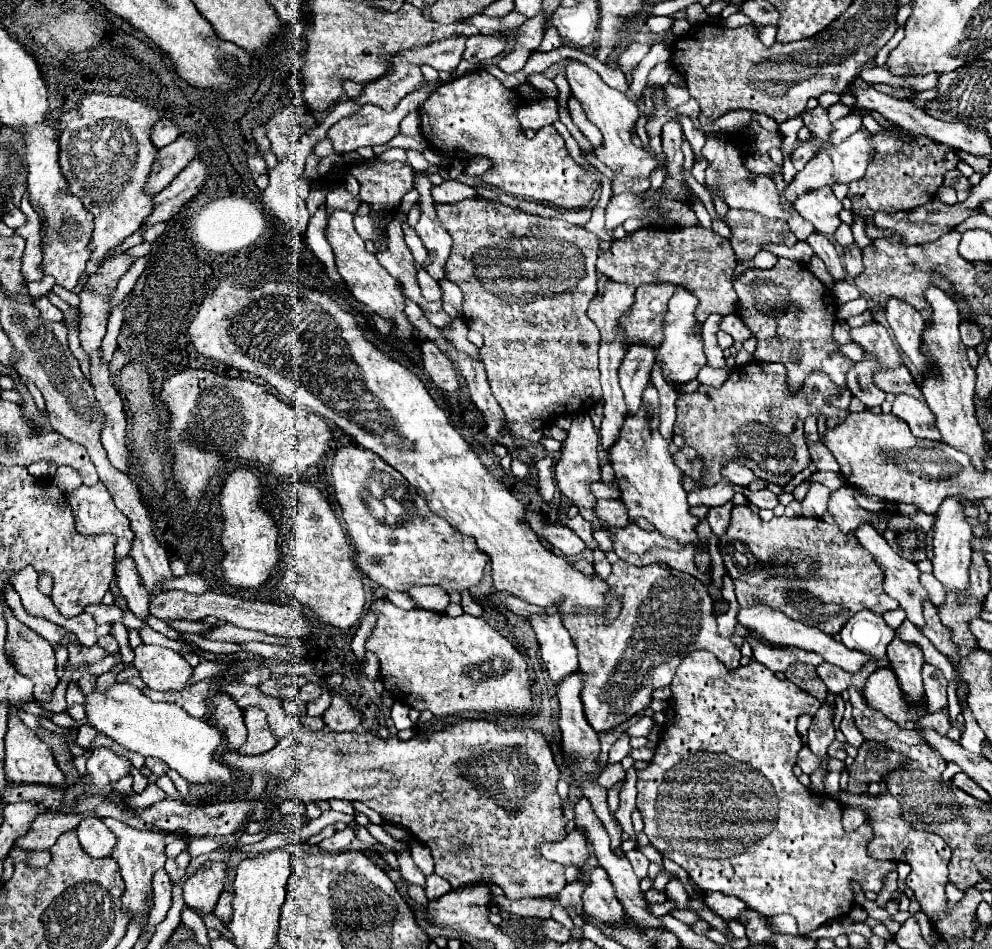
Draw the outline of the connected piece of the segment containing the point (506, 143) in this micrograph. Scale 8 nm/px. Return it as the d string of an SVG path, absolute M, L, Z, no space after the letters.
M472 71L468 73L468 91L466 77L462 75L458 81L440 85L440 89L426 99L420 107L422 137L436 151L448 153L448 157L454 159L470 159L474 155L492 159L492 169L486 171L480 181L498 187L502 193L530 197L532 201L566 209L586 207L600 181L570 157L564 139L554 127L540 129L536 137L526 139L514 117L518 105L520 95L516 91L506 89L488 71Z

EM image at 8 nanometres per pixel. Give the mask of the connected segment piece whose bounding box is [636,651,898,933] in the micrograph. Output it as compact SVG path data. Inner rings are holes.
M708 651L690 653L680 663L672 681L664 739L658 743L650 765L638 771L636 783L636 809L642 813L644 833L662 857L678 863L704 893L720 891L736 895L760 915L794 915L800 933L808 933L826 921L850 913L854 905L850 881L858 881L864 891L880 893L884 879L898 869L896 861L880 861L868 855L868 843L874 837L868 821L856 831L846 833L842 827L844 807L840 801L830 795L824 797L812 793L792 771L798 751L802 749L802 739L796 731L796 717L804 713L814 715L818 707L820 701L816 697L808 695L788 679L776 679L770 669L754 659L746 667L740 665L728 669ZM740 723L768 725L764 725L766 729L760 725L760 729L750 731L748 725Z

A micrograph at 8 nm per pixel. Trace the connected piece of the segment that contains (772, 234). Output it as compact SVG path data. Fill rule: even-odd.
M730 209L726 213L726 223L732 231L730 243L740 263L754 259L754 255L762 251L762 247L768 243L780 245L796 243L796 237L788 229L786 221L768 219L752 209Z

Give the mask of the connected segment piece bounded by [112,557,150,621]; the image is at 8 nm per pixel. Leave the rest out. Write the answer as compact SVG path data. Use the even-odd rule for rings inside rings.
M118 557L112 567L116 573L118 587L120 587L122 595L126 597L130 611L144 621L148 615L150 597L140 581L140 573L136 573L136 565L134 565L132 557Z

